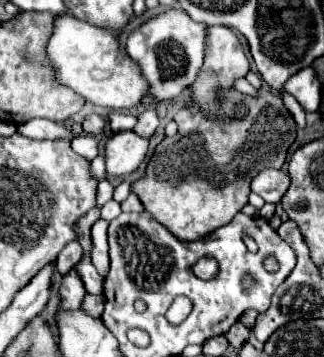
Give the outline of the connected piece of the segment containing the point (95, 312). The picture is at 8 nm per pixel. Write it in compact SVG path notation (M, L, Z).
M86 295L82 301L82 309L92 315L92 317L100 317L104 311L104 295Z

